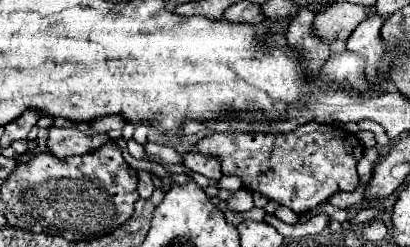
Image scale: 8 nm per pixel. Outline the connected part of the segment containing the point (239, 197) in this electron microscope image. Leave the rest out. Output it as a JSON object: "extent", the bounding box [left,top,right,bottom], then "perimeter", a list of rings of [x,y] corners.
{"extent":[226,189,254,211],"perimeter":[[[240,189],[240,191],[236,191],[228,201],[226,201],[226,207],[228,207],[228,211],[250,211],[252,207],[254,207],[254,203],[252,203],[252,195],[248,193],[248,191],[244,191],[244,189]]]}

